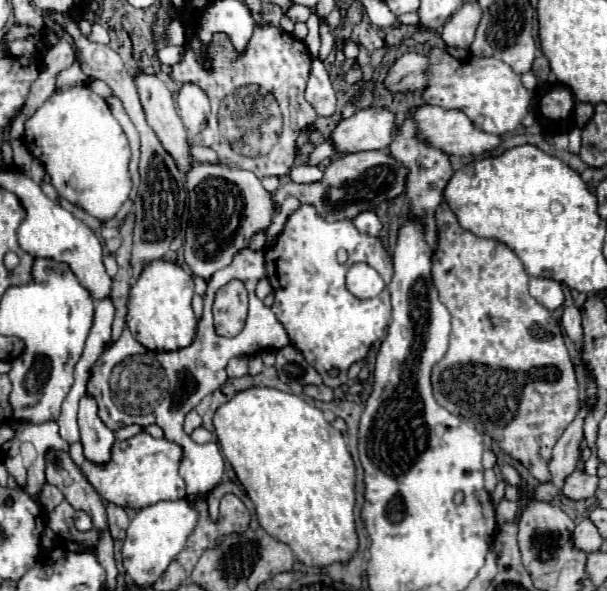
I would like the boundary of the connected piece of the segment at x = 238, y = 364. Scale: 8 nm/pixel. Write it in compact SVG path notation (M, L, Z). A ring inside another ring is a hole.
M236 356L228 362L228 378L238 378L238 376L244 376L248 372L248 358L246 356Z

